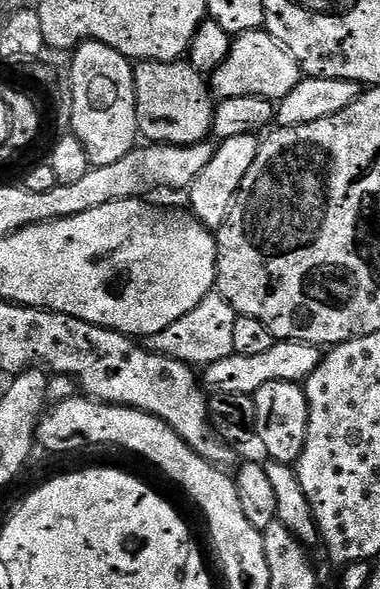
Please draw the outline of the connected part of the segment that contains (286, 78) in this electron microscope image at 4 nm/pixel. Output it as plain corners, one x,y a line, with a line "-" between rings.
259,28
233,37
229,54
211,74
211,89
218,98
255,95
276,103
291,95
302,79
303,74
295,55
291,55
291,51
287,51
279,39
265,32
264,28

